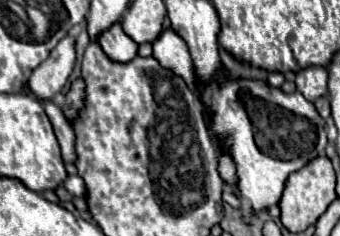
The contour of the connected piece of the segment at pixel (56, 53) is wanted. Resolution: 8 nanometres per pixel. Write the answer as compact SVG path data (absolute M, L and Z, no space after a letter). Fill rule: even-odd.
M64 37L50 53L46 61L42 61L30 75L28 79L28 89L30 93L40 101L52 101L56 93L62 91L64 83L68 81L72 67L74 67L74 39Z

